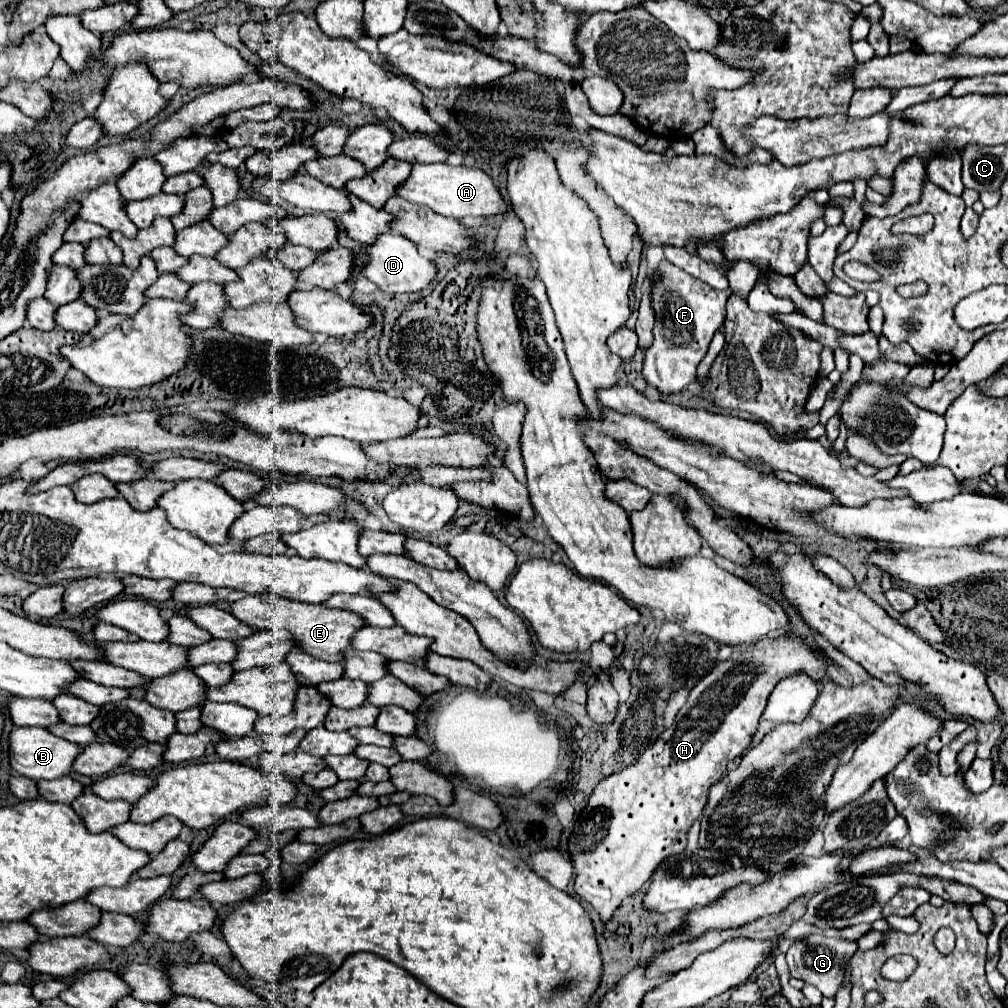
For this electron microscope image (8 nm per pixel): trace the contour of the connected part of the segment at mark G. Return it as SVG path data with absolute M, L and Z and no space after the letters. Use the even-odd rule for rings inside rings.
M811 934L803 940L797 940L787 950L787 964L793 978L803 980L805 984L813 984L821 990L823 996L835 998L841 982L843 982L843 968L845 962L855 954L857 942L847 942L841 938L827 938L821 934Z

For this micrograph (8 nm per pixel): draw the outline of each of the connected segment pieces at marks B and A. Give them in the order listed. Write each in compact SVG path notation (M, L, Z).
M17 726L13 728L13 732L9 734L9 762L11 768L21 774L27 776L31 780L53 780L53 778L61 778L65 774L71 772L71 764L75 760L75 756L81 752L81 748L73 742L67 742L63 738L57 738L53 734L49 734L45 728L31 728L31 726Z
M413 164L411 176L397 186L397 194L413 204L429 206L433 212L463 218L463 216L493 216L507 210L493 180L479 168L449 166L449 164Z

